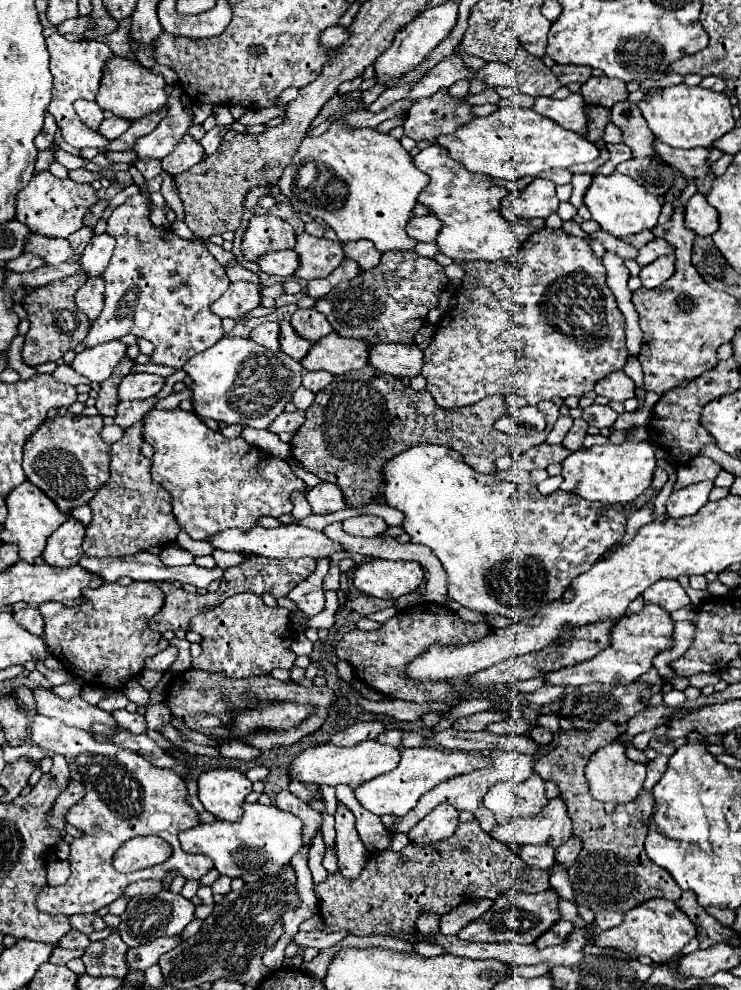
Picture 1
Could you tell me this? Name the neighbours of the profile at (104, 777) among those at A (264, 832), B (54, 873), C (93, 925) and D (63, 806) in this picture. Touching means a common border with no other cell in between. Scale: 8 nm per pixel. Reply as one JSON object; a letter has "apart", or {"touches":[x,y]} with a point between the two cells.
{"A":{"touches":[190,852]},"B":{"touches":[66,880]},"C":{"touches":[82,913]},"D":{"touches":[82,796]}}

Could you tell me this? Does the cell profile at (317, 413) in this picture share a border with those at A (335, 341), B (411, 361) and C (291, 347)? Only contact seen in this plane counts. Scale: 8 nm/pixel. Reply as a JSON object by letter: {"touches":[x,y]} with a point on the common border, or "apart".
{"A":{"touches":[350,370]},"B":{"touches":[383,371]},"C":"apart"}

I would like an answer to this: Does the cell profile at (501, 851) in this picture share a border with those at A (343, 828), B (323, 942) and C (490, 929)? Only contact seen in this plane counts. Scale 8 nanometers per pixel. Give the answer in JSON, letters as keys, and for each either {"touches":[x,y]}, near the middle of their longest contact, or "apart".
{"A":{"touches":[360,872]},"B":{"touches":[337,930]},"C":{"touches":[531,892]}}

